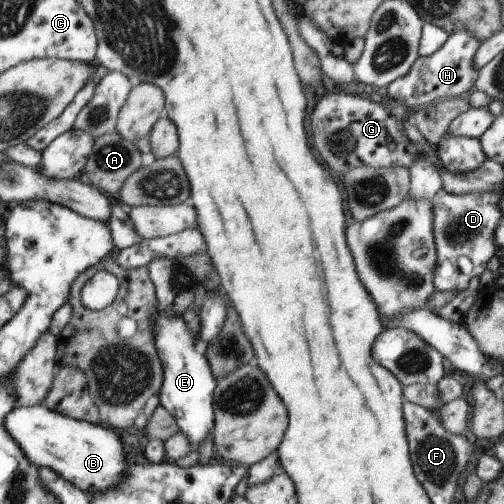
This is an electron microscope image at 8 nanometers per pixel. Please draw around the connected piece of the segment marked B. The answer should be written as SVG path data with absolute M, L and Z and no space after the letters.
M36 404L23 408L13 407L3 418L3 428L15 440L27 460L31 460L31 464L50 468L63 480L70 481L75 488L89 495L111 488L123 478L123 448L121 442L117 444L117 436L109 427L101 428L99 424L95 426L72 419L47 408L46 405Z

